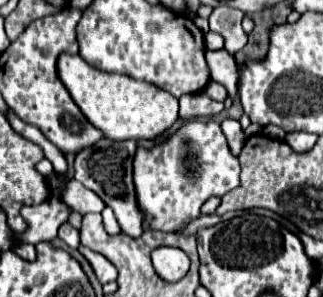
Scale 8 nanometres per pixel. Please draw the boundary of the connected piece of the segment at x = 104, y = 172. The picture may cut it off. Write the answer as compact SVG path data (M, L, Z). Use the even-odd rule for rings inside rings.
M100 140L94 146L88 146L76 154L74 160L74 178L82 182L86 188L96 192L106 206L114 210L114 214L120 218L120 224L124 226L124 234L140 236L144 232L144 218L140 218L140 208L136 206L136 192L132 184L132 160L136 152L136 142L112 142L112 140Z

